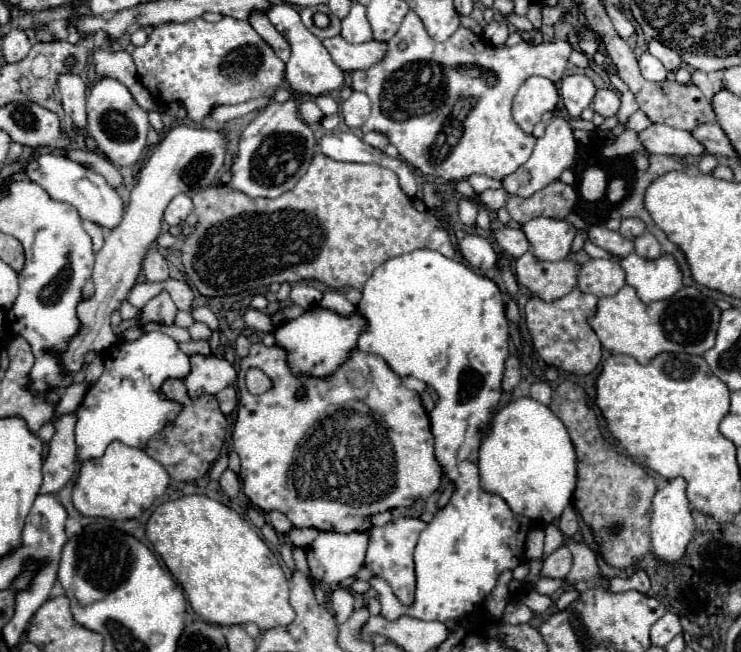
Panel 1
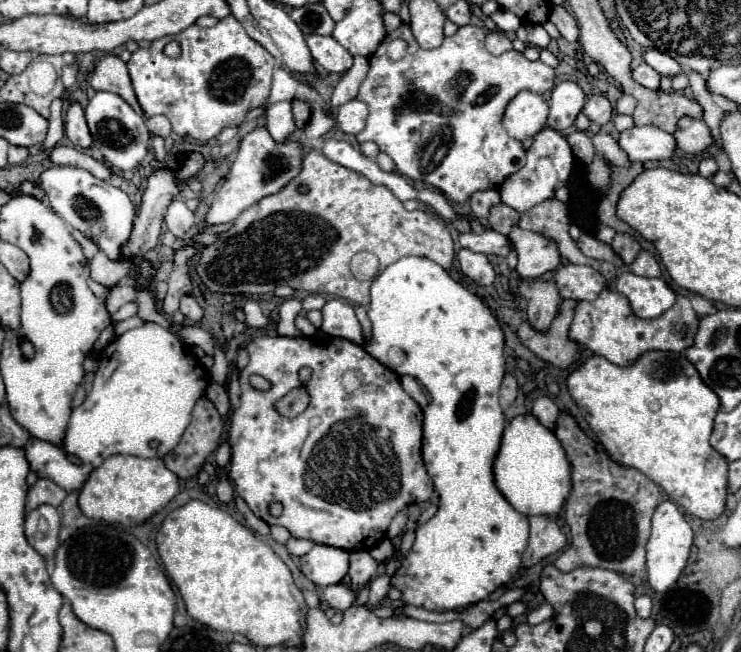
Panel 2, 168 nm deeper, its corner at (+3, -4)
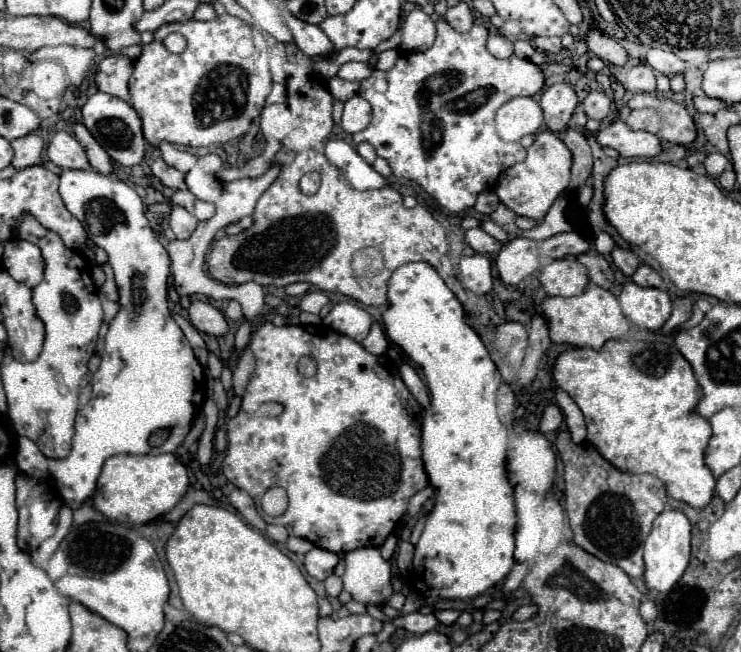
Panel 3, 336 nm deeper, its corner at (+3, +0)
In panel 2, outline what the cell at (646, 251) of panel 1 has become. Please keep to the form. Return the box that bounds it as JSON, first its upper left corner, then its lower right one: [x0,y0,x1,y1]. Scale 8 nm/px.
[630,251,660,277]

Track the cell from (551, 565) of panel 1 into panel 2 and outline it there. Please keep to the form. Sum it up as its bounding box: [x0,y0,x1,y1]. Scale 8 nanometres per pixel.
[554,413,662,575]

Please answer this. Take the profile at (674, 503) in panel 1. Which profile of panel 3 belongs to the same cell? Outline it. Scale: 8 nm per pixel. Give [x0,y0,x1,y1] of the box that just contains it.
[644,509,690,591]

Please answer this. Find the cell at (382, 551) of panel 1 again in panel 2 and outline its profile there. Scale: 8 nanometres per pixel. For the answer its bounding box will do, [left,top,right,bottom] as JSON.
[370,539,396,561]

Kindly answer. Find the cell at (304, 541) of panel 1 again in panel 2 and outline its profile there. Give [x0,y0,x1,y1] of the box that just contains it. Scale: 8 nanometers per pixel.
[286,537,312,557]

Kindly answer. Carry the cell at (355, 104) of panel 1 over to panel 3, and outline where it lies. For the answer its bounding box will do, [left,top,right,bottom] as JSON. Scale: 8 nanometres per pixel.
[342,95,370,133]

